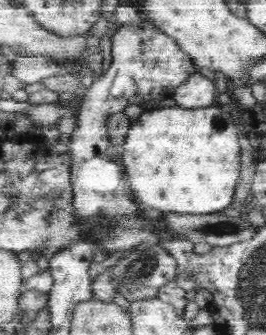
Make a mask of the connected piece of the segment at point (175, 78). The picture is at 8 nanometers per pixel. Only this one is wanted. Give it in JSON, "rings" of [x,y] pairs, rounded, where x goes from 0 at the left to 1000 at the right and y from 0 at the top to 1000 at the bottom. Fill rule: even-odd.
{"rings":[[[534,60],[519,75],[466,75],[417,113],[421,182],[395,218],[331,266],[305,331],[289,340],[289,379],[267,403],[259,451],[274,478],[267,540],[278,570],[282,630],[312,651],[376,651],[376,627],[402,645],[432,645],[447,672],[387,716],[395,755],[556,722],[583,734],[609,710],[586,684],[564,684],[541,642],[511,630],[466,567],[466,519],[451,457],[402,409],[402,358],[421,340],[466,331],[474,316],[538,304],[586,304],[643,293],[658,263],[703,242],[759,197],[711,167],[624,101],[571,69]]]}

